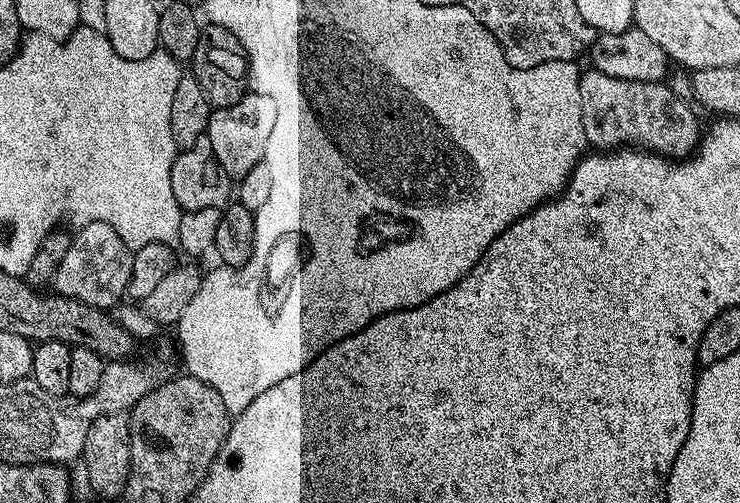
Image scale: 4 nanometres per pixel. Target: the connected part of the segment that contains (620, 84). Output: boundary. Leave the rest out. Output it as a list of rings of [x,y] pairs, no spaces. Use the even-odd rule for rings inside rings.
[[[588,70],[581,75],[578,94],[582,102],[582,130],[593,149],[620,150],[627,146],[657,156],[687,158],[695,153],[702,139],[702,127],[692,113],[693,105],[674,94],[667,83],[630,82]]]

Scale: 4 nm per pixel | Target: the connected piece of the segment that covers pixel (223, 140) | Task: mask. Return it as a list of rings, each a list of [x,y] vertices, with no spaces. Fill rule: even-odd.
[[[249,91],[234,106],[217,108],[208,120],[206,139],[214,150],[214,158],[226,170],[233,181],[239,180],[254,166],[262,163],[266,154],[266,142],[270,142],[270,133],[274,130],[274,122],[278,122],[278,110],[274,107],[274,98],[266,94]]]

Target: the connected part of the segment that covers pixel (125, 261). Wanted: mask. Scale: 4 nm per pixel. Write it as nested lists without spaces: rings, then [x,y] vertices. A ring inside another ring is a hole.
[[[97,220],[83,225],[73,235],[70,250],[66,250],[66,258],[62,258],[62,266],[58,266],[54,281],[55,291],[95,308],[112,310],[120,299],[125,299],[132,273],[133,255],[133,249],[122,242],[114,226]]]

